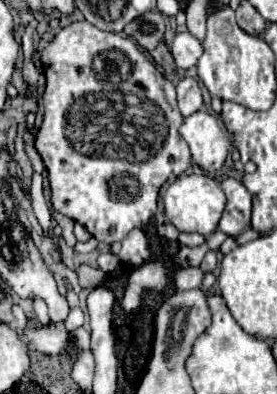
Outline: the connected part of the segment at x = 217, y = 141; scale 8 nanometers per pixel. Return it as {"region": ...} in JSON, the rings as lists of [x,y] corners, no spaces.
{"region":[[[198,110],[184,118],[180,134],[190,146],[192,160],[204,172],[216,172],[224,166],[224,160],[228,156],[228,138],[220,128],[216,116],[206,110]]]}

